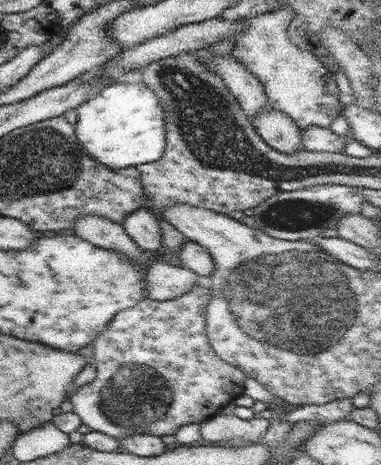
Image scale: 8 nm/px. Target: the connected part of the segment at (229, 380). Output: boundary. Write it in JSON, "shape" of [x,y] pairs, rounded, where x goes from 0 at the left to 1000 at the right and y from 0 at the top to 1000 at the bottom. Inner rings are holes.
{"shape":[[[509,613],[499,626],[446,645],[404,645],[386,637],[336,667],[320,667],[262,712],[247,729],[252,811],[186,849],[192,884],[244,927],[294,935],[304,946],[346,933],[430,938],[457,933],[478,912],[528,912],[546,897],[572,890],[638,847],[640,815],[630,791],[580,774],[556,753],[543,720],[543,658],[556,622]]]}

